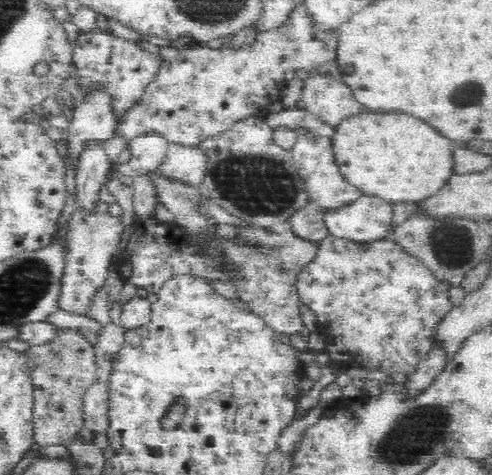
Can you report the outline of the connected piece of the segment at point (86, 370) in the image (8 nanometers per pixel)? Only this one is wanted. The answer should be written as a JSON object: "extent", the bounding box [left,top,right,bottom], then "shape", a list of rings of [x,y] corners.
{"extent":[27,328,96,446],"shape":[[[63,328],[54,341],[34,347],[27,352],[34,366],[34,438],[40,446],[56,446],[57,444],[72,444],[78,440],[83,426],[81,396],[92,384],[96,372],[95,348],[86,335],[78,329]]]}

